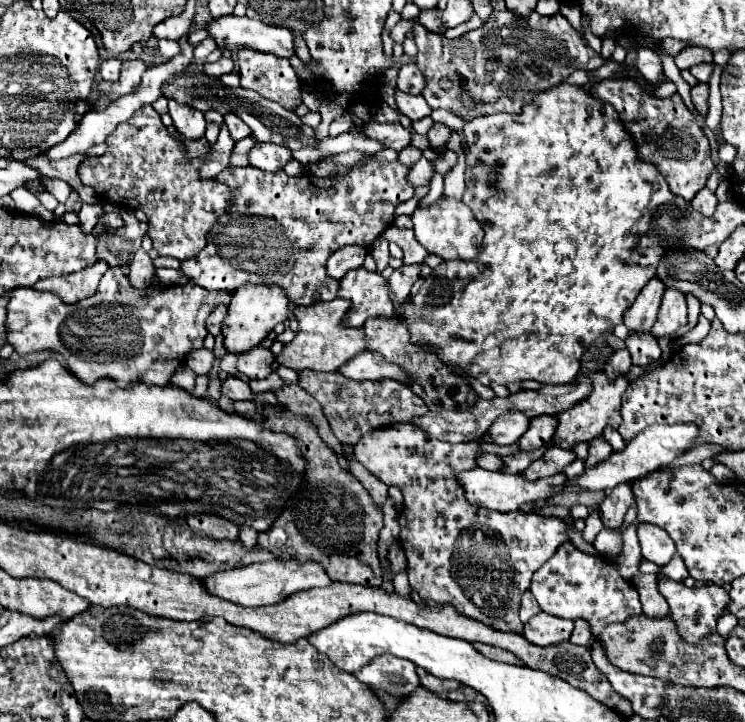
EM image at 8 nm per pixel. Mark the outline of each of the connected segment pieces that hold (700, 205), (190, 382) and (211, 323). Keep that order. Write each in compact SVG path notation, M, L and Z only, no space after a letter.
M702 188L702 190L694 196L692 206L694 206L698 212L702 212L704 216L714 216L716 206L718 206L716 194L714 194L712 190L708 190L708 188Z
M182 364L182 366L174 372L174 376L172 376L170 384L174 384L174 386L178 386L178 388L184 388L184 390L192 392L192 390L194 390L194 386L196 386L194 372L192 372L190 368L184 368L184 364Z
M228 306L214 308L212 314L210 314L208 320L206 320L206 330L208 330L210 334L222 334L222 322L224 322L226 316L228 316Z

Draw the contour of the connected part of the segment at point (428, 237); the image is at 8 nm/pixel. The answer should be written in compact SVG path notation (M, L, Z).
M442 198L424 210L414 210L412 214L416 240L430 252L440 256L442 260L474 260L480 252L480 244L484 238L484 230L478 220L472 216L472 210L458 200Z

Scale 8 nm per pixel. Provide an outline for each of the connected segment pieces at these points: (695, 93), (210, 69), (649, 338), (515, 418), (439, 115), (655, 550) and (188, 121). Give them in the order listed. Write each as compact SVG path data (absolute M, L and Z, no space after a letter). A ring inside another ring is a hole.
M698 82L696 86L692 86L692 90L690 90L690 94L692 94L692 102L694 102L694 106L696 106L696 110L700 112L700 114L704 114L706 116L706 112L708 112L708 84L704 84L704 82Z
M222 56L222 58L220 58L218 62L214 62L214 64L204 64L204 70L206 70L206 74L210 74L210 76L230 74L230 72L234 72L234 58Z
M630 332L626 338L626 348L632 354L632 362L638 366L646 366L660 358L662 350L652 332Z
M520 410L506 412L504 416L498 416L496 422L490 426L492 440L496 444L514 444L528 430L528 424L530 424L530 418L524 412Z
M436 109L433 110L430 117L434 121L434 123L442 123L449 128L453 127L453 123L457 123L457 120L464 120L452 112L448 112L446 110Z
M652 524L638 526L638 540L642 556L654 564L668 564L676 554L676 544L667 532ZM660 532L660 534L658 534Z
M168 100L168 106L170 106L170 116L174 120L174 126L178 128L178 132L184 136L184 138L200 138L204 136L204 130L206 130L206 120L204 120L204 114L188 104L180 104L176 100Z

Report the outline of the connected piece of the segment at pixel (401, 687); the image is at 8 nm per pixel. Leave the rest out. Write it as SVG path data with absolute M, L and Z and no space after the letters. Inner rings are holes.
M392 654L376 656L360 672L354 672L354 676L374 690L382 690L396 698L408 696L420 684L416 664Z

